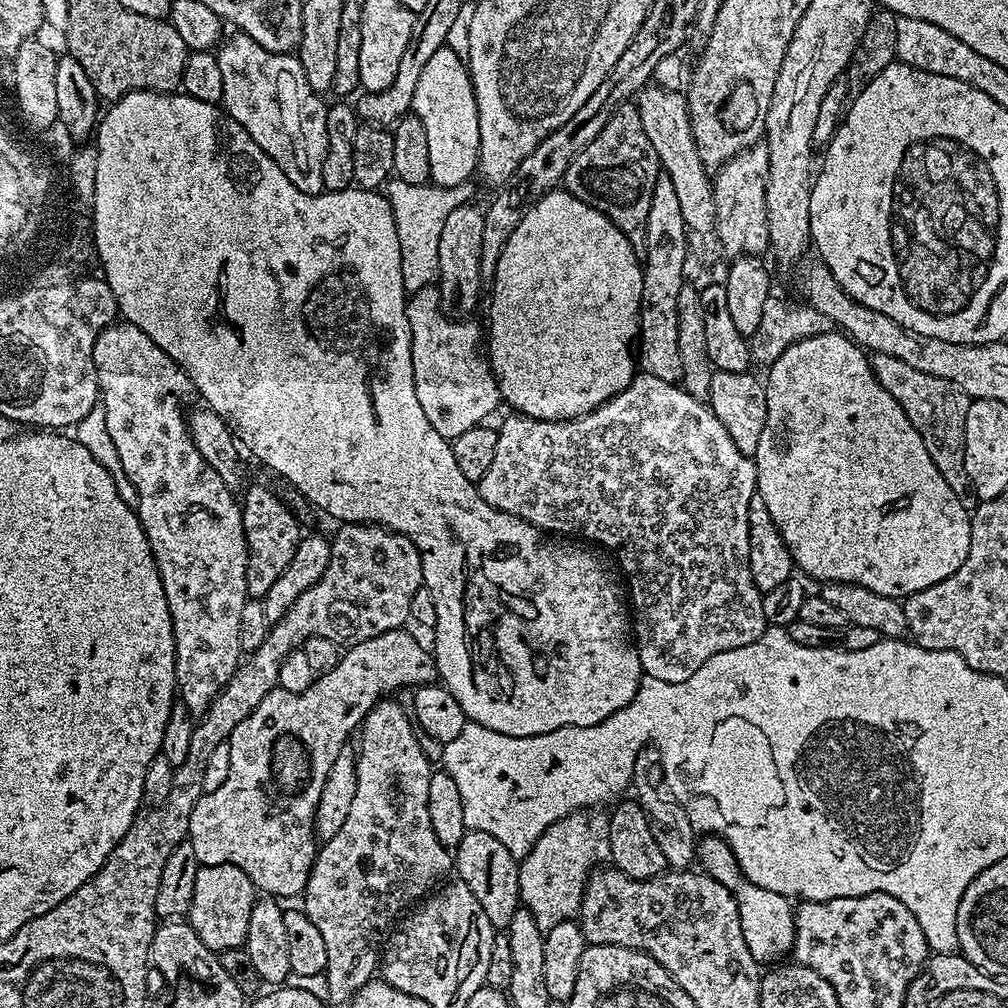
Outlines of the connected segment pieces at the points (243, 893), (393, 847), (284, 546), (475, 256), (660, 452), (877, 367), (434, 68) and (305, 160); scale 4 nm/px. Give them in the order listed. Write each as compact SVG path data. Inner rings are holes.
M206 864L196 869L194 898L186 920L211 952L221 954L231 948L243 948L248 940L246 930L250 930L250 910L257 899L257 888L250 882L246 873L238 870L238 866Z
M384 698L365 714L358 729L359 736L356 789L354 802L350 802L350 814L346 814L342 830L338 830L334 838L323 841L302 893L302 910L310 918L310 922L318 926L318 931L326 942L327 999L344 1005L351 1001L357 990L366 986L377 975L378 953L382 948L382 937L393 923L392 915L399 908L407 909L415 905L429 889L445 879L443 876L450 872L454 864L453 853L444 848L442 842L438 842L434 826L430 826L428 791L433 769L426 754L422 754L422 746L418 746L413 721L406 718L395 699Z
M264 484L247 485L242 496L242 522L248 543L248 565L246 566L246 586L252 598L262 598L278 578L290 566L290 558L294 558L294 550L302 539L301 521L280 501L275 491L271 492Z
M475 203L462 204L452 210L443 223L442 236L438 247L438 270L440 278L438 291L440 305L451 320L462 320L473 315L476 303L480 300L482 278L482 228L484 208Z
M637 374L633 376L630 386L626 386L626 390L622 390L592 412L579 416L577 420L535 420L529 416L508 414L504 425L499 425L498 431L500 437L498 450L494 450L494 462L490 462L490 470L486 470L486 474L478 481L480 497L490 502L490 506L522 518L545 533L585 536L588 540L597 540L602 547L609 548L616 555L615 563L626 577L630 616L634 621L634 639L636 649L640 651L640 666L644 676L662 678L662 682L686 682L686 678L690 678L690 674L694 674L694 670L698 670L702 662L714 658L714 654L741 648L762 638L770 625L762 610L763 595L758 586L754 586L754 578L750 574L748 537L750 498L757 495L756 462L742 454L742 450L738 450L734 438L730 438L726 426L718 422L707 403L694 399L679 383L671 384L662 382L662 378ZM691 460L696 469L693 472L684 472L684 467Z
M875 353L871 357L872 372L882 382L882 386L902 406L906 418L918 430L922 442L926 442L926 454L930 454L930 462L938 466L938 474L946 478L948 485L957 494L969 487L966 474L966 458L964 457L964 427L966 426L966 410L970 398L953 380L934 378L934 374L922 374L922 370L914 370L907 362L898 358L890 358L890 354Z
M446 46L435 50L419 75L411 111L426 130L426 146L430 149L431 183L446 188L469 183L473 179L471 176L475 177L478 172L480 135L478 106L465 57L454 54L454 50Z
M235 34L223 41L216 52L218 70L222 70L222 94L224 99L222 107L229 116L234 118L274 158L274 162L302 190L302 194L316 196L324 191L322 182L322 158L326 158L326 146L328 135L326 134L326 118L328 108L323 104L321 93L315 92L306 80L306 73L302 70L302 62L299 55L285 54L282 52L271 52L258 42L254 42L249 36Z

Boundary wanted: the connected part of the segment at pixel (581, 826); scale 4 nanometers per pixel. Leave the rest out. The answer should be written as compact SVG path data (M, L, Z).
M581 810L554 822L519 861L521 905L534 914L534 922L545 933L558 926L558 922L571 920L579 913L588 877L597 866L612 859L608 816L592 815L596 814Z

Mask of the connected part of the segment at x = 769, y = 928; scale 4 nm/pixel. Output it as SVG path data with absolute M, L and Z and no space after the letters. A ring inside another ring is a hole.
M708 836L705 840L699 841L698 864L707 875L729 888L732 897L736 899L742 922L742 938L746 938L750 958L754 958L761 966L772 966L783 961L791 953L796 937L796 913L793 901L787 896L750 883L740 870L733 845L729 841L727 844L720 836Z

